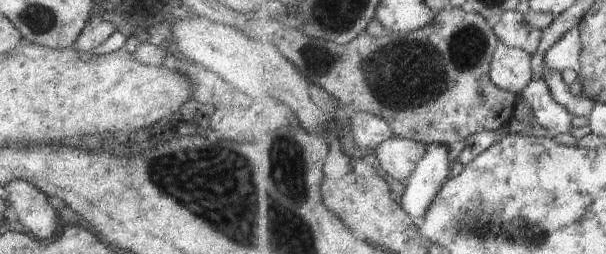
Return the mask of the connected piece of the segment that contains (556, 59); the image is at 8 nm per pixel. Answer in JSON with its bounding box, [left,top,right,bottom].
[543,24,583,81]

